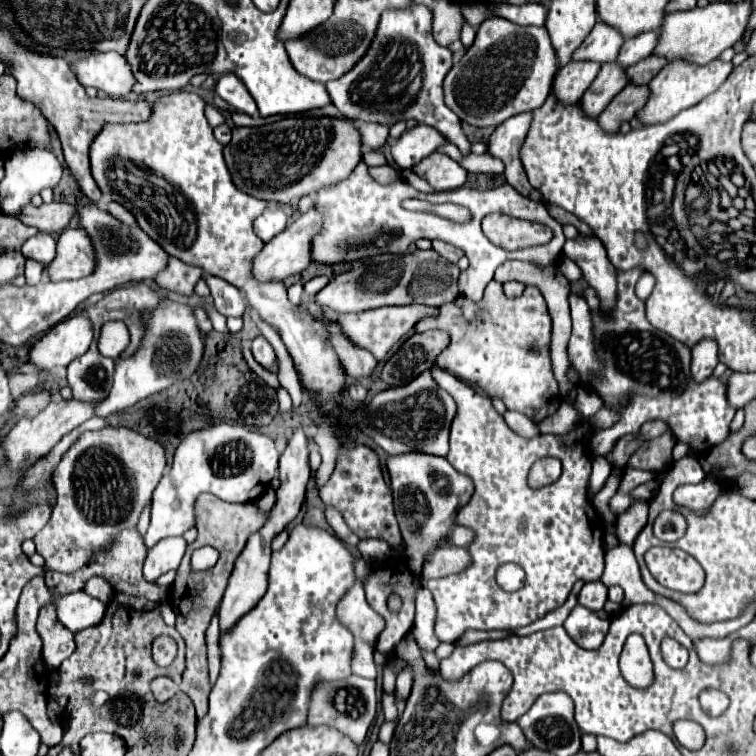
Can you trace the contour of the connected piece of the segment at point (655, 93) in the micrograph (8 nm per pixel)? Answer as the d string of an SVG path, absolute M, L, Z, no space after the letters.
M720 59L710 61L708 65L694 65L694 63L686 63L686 61L674 61L668 63L650 83L650 95L648 101L644 105L644 109L640 109L640 113L636 113L636 117L644 123L644 125L656 125L656 123L664 123L668 119L672 119L676 113L680 113L686 107L692 107L696 103L700 103L700 99L704 99L706 95L714 93L720 83L726 81L726 77L730 75L730 71L734 69L732 63L724 63Z

